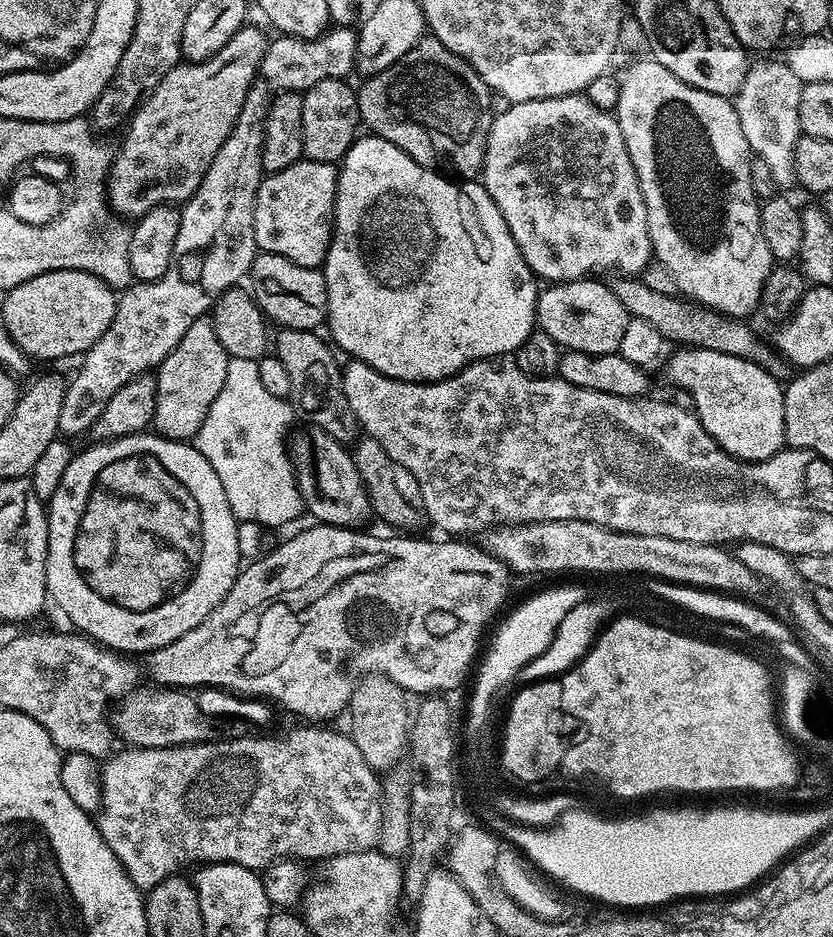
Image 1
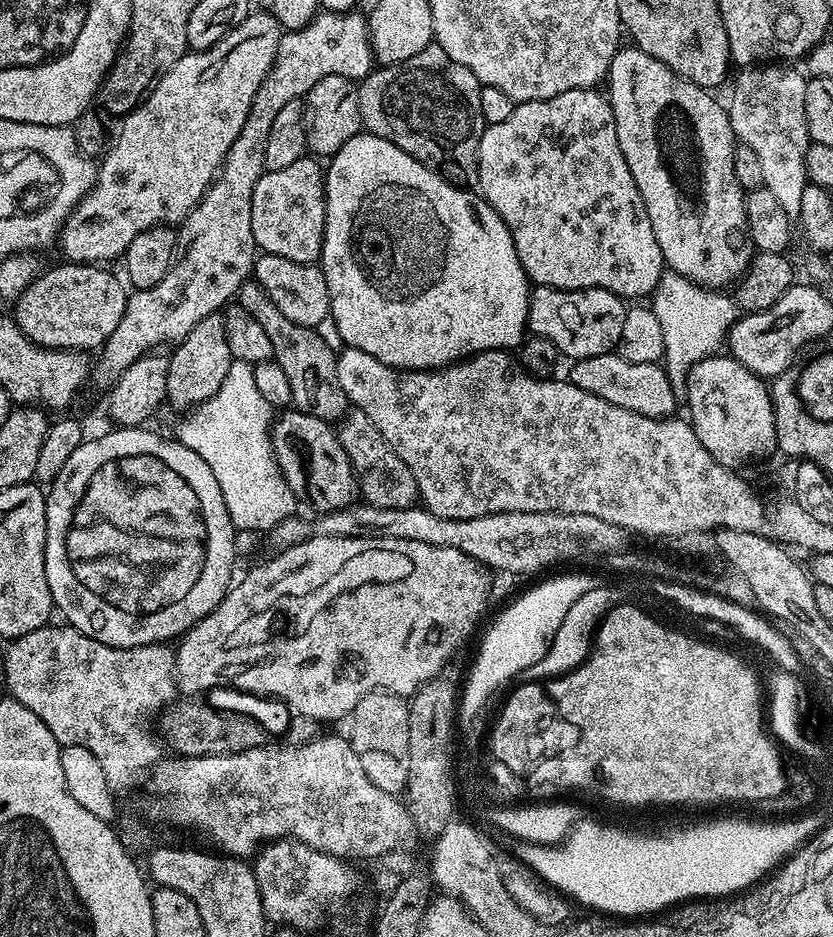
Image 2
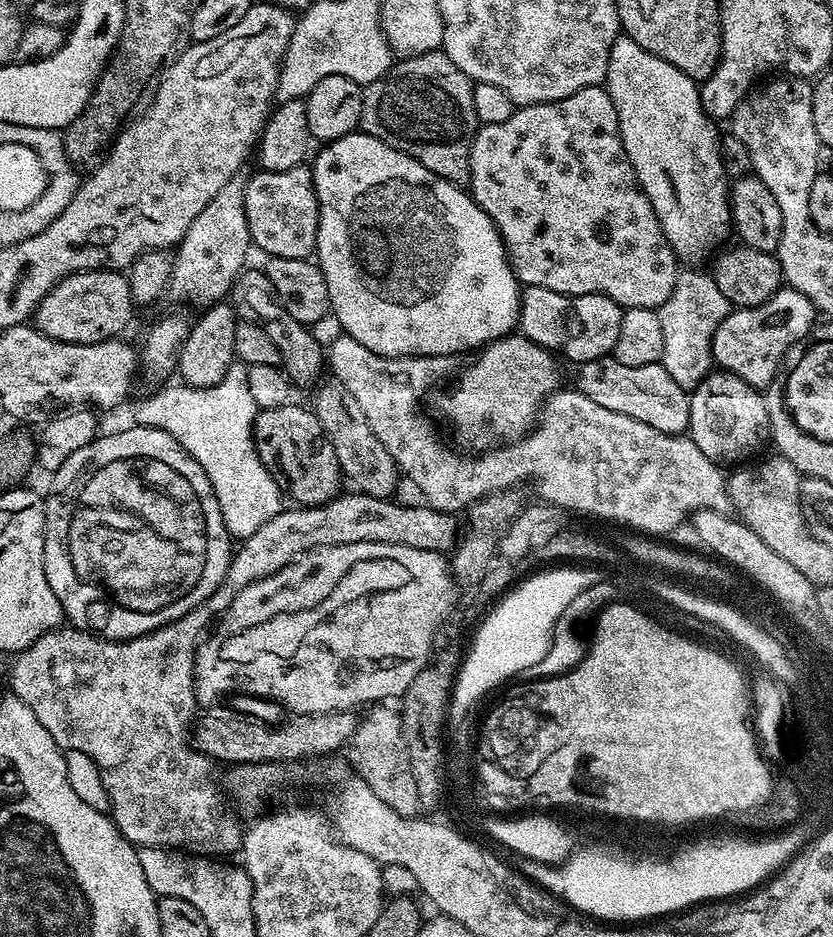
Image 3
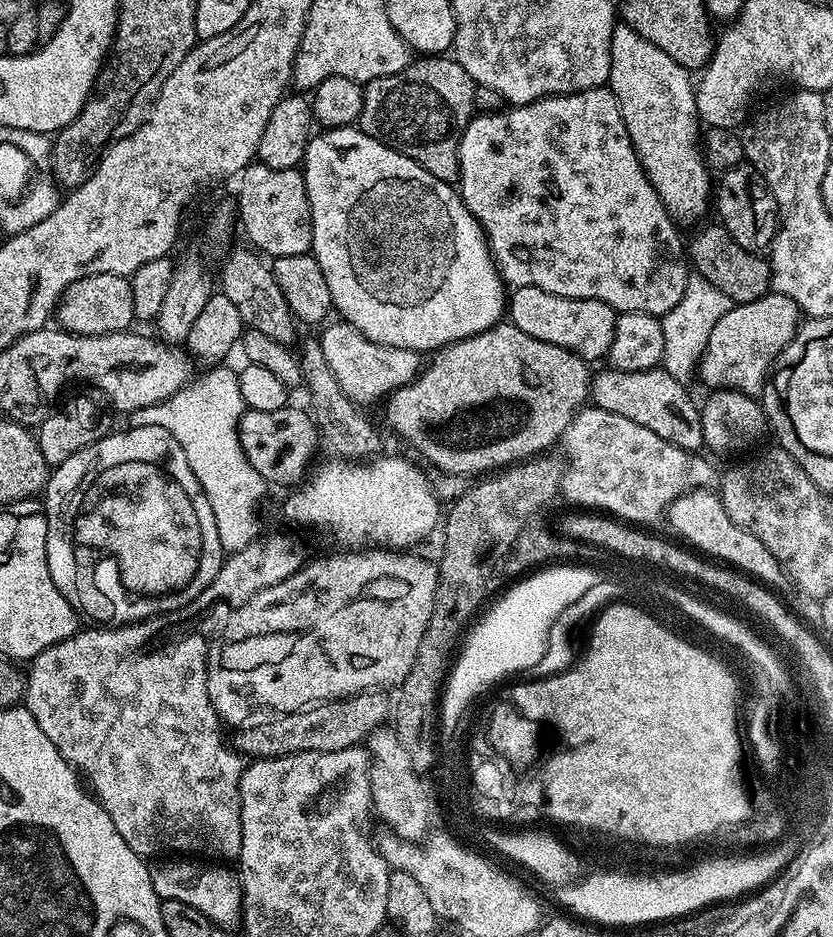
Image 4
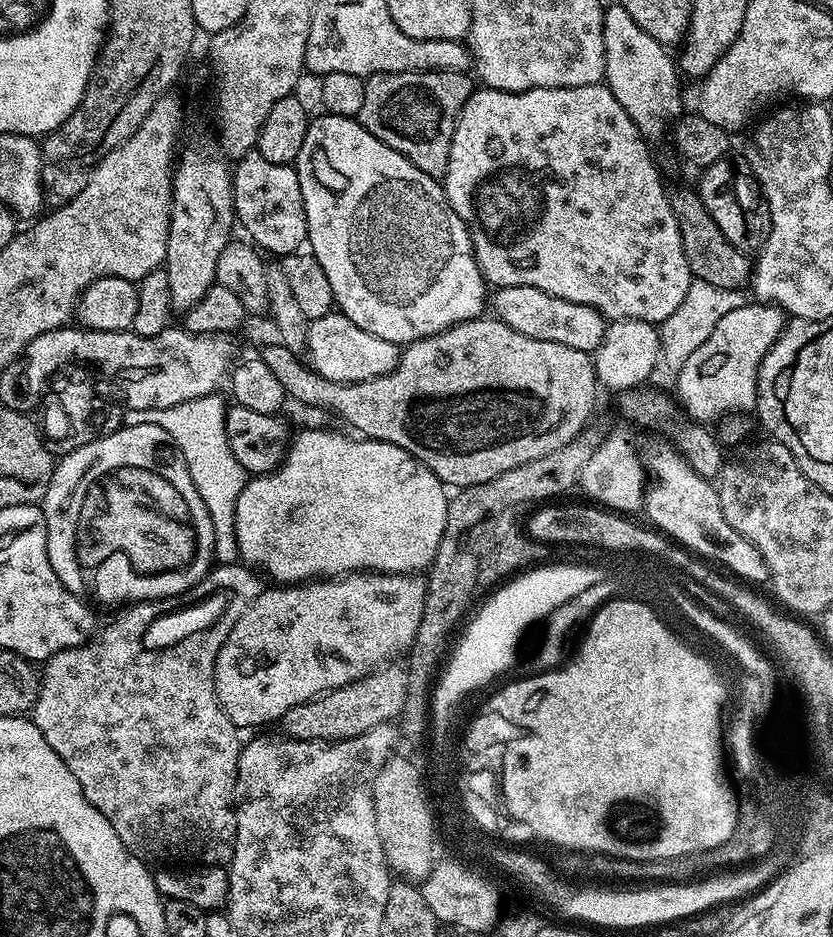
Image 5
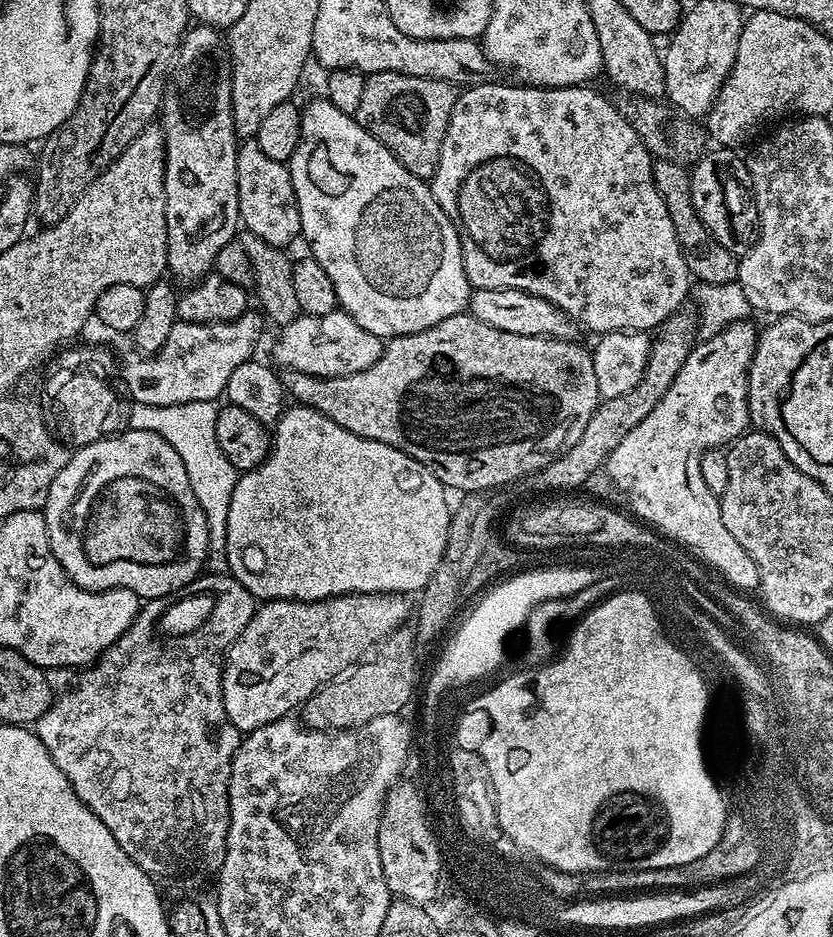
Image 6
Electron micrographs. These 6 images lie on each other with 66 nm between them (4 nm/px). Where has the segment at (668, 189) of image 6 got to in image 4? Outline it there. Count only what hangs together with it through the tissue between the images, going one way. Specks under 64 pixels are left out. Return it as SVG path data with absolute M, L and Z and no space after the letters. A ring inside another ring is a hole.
M719 222L708 224L700 228L686 244L686 256L694 269L695 275L706 278L713 286L718 286L726 298L732 300L733 305L754 302L758 298L767 296L772 284L772 266L763 255L746 250L738 246L730 238L730 234Z

